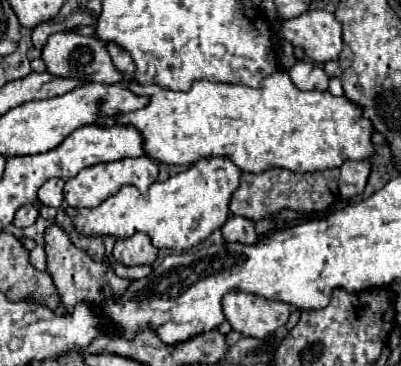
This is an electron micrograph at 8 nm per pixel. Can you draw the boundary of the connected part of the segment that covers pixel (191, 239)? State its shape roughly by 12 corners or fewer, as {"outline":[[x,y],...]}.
{"outline":[[199,160],[145,194],[67,206],[87,238],[191,250],[227,222],[241,170]]}

